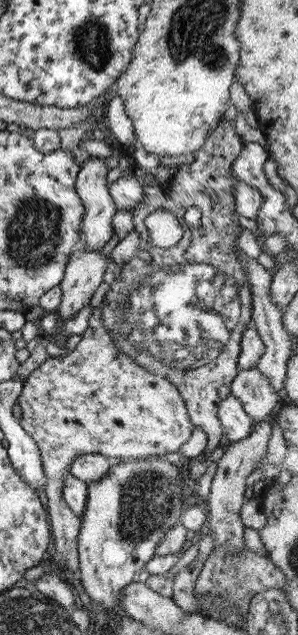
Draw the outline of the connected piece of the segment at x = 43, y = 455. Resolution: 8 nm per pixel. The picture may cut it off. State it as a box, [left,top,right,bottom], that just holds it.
[17,305,192,579]

